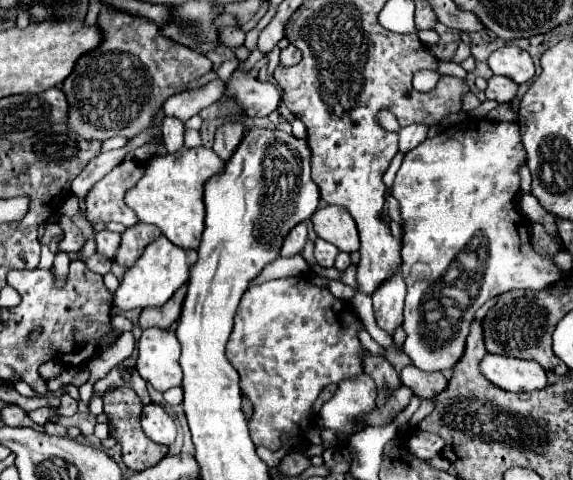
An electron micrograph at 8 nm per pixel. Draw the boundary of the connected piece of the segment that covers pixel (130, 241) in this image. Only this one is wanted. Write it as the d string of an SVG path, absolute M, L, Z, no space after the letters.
M138 223L138 225L126 229L122 233L122 243L120 243L120 249L116 253L116 263L124 265L124 267L134 265L140 259L140 255L144 253L146 245L150 245L158 237L160 237L160 231L154 225Z

